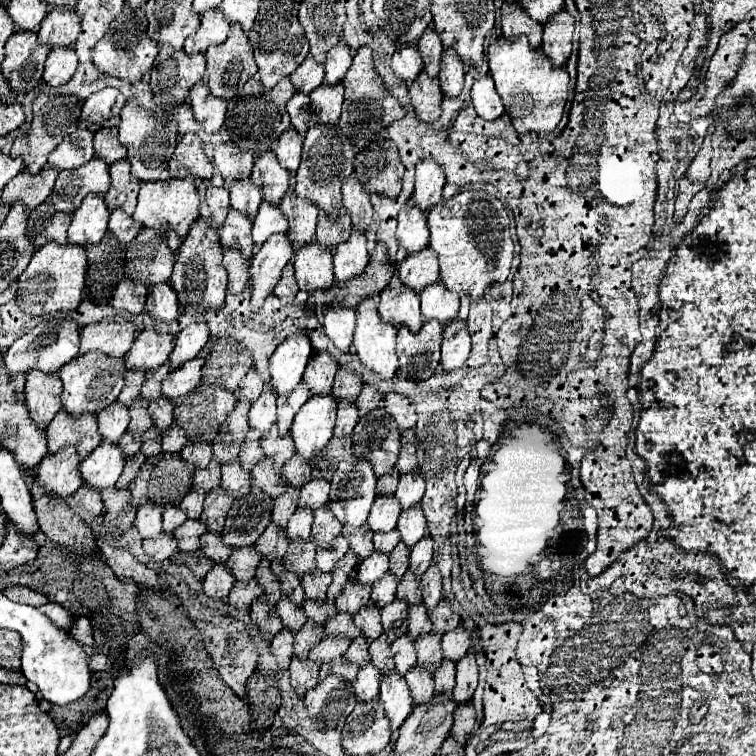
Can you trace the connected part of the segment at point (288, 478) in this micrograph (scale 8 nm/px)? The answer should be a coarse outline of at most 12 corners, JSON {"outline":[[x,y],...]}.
{"outline":[[297,454],[283,466],[283,482],[303,488],[311,480],[311,466]]}

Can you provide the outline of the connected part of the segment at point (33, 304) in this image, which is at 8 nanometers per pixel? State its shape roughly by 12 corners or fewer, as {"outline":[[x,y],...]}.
{"outline":[[73,244],[41,246],[19,276],[27,316],[73,312],[87,256]]}

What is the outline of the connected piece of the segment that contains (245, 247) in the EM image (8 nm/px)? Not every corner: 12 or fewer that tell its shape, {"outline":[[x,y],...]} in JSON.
{"outline":[[229,210],[221,246],[253,256],[251,218]]}

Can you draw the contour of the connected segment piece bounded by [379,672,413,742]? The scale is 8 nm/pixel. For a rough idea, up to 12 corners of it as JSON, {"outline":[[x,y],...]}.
{"outline":[[383,676],[379,702],[391,722],[391,742],[413,710],[405,678]]}

